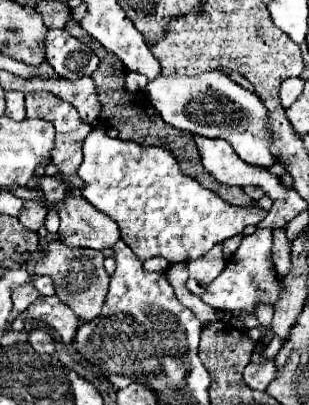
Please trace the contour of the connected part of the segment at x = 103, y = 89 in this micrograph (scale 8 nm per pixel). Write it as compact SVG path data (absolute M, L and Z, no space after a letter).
M74 20L68 22L66 30L68 30L72 36L76 36L78 40L82 40L84 44L88 44L88 46L98 54L100 66L98 66L98 70L92 74L92 80L94 80L94 86L96 86L96 92L98 92L98 100L100 100L100 104L102 104L102 114L100 114L100 118L108 120L110 126L114 126L114 128L120 132L120 138L122 138L122 140L134 140L134 142L138 142L138 144L162 146L162 148L166 148L166 150L170 150L170 152L174 154L174 158L176 158L178 164L180 164L180 170L182 170L186 176L194 178L194 180L200 182L202 186L210 188L210 190L216 192L222 200L226 200L226 202L230 202L230 204L236 204L236 206L246 206L246 208L248 208L248 206L256 206L256 202L250 200L248 194L244 194L242 188L238 188L238 186L224 186L224 184L216 182L216 180L212 178L212 174L208 174L208 172L204 170L204 166L202 166L202 162L200 162L200 154L198 154L198 150L196 150L196 146L194 146L192 134L180 132L178 128L168 126L168 124L160 118L160 114L156 112L156 108L148 102L148 96L144 98L144 94L138 96L138 94L132 94L132 92L128 92L128 90L124 88L126 70L124 70L124 64L116 58L116 54L108 54L108 50L104 50L104 46L100 46L100 42L96 42L96 38L92 38L90 34L86 34L86 30L84 30L78 22L74 22Z

